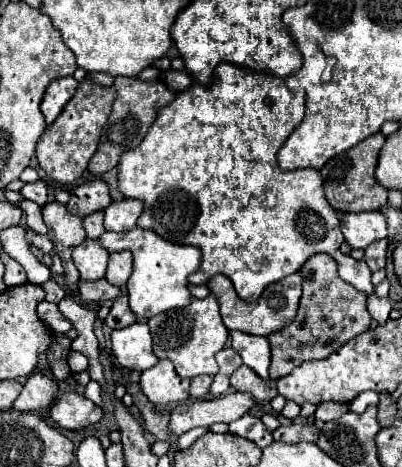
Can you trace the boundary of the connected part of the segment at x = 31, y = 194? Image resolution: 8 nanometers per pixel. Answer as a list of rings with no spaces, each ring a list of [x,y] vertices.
[[[36,180],[36,182],[32,182],[32,184],[26,184],[26,186],[20,190],[20,194],[22,194],[26,200],[32,200],[32,202],[36,202],[36,204],[40,204],[40,206],[44,206],[44,204],[46,204],[46,198],[48,198],[46,184],[44,184],[42,180]]]

